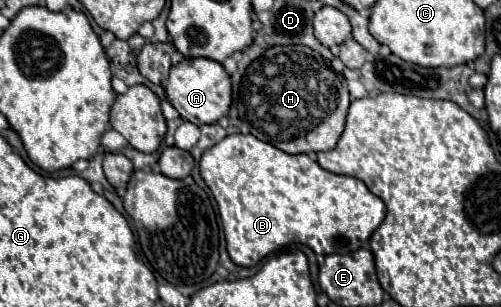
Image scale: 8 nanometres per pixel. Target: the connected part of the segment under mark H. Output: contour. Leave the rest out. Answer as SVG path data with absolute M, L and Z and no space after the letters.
M288 45L288 47L270 47L264 55L252 61L242 77L238 91L238 113L244 123L248 123L250 133L284 153L320 153L336 147L348 113L348 89L340 73L330 69L330 65L306 45Z

